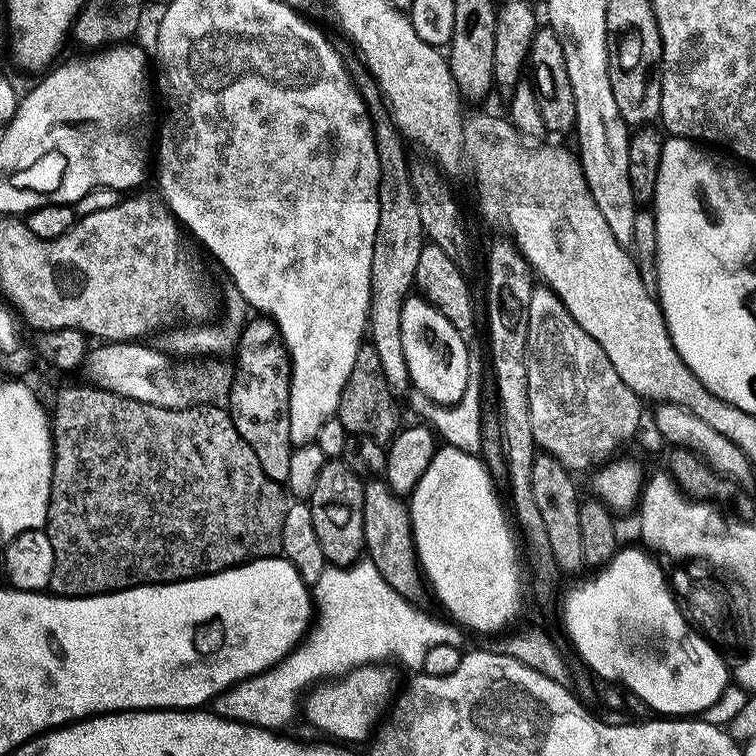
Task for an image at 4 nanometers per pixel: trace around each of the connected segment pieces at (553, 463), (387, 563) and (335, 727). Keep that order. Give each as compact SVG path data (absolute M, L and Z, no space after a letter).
M538 458L534 462L533 484L535 501L542 513L547 533L550 534L551 547L564 574L580 572L586 568L588 559L582 546L582 518L580 505L582 495L576 489L573 473L565 469L561 462L551 458Z
M377 478L364 486L364 517L366 518L366 556L375 571L405 601L416 602L426 592L426 580L416 556L415 530L412 529L409 505L390 490L383 479Z
M384 666L356 668L335 682L324 682L309 691L302 712L320 732L344 746L371 741L378 725L385 719L394 697L397 695L396 676Z

